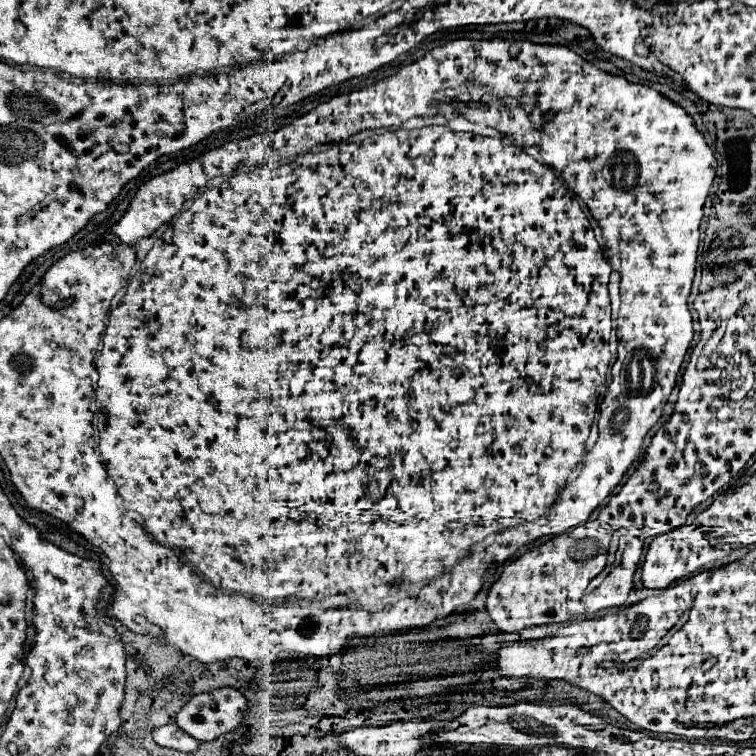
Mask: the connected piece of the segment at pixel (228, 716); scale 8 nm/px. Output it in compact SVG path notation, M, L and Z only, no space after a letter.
M222 687L222 689L214 689L214 691L206 691L206 693L198 693L194 695L176 715L176 725L188 733L190 737L198 739L198 741L212 741L224 733L234 731L244 715L246 709L246 699L244 695L234 689L234 687Z

